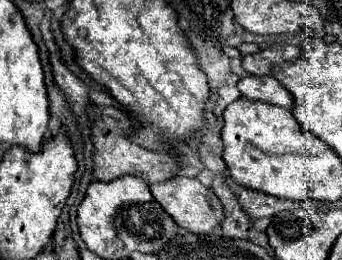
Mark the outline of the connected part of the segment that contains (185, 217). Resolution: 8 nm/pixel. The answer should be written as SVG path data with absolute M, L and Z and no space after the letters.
M174 177L174 179L168 179L164 183L150 185L150 191L152 191L154 199L162 205L162 209L174 219L174 223L178 227L192 231L192 233L212 233L224 219L220 199L214 195L212 189L204 187L198 179Z

